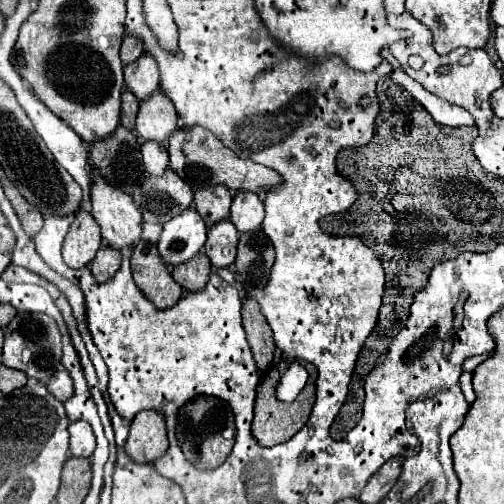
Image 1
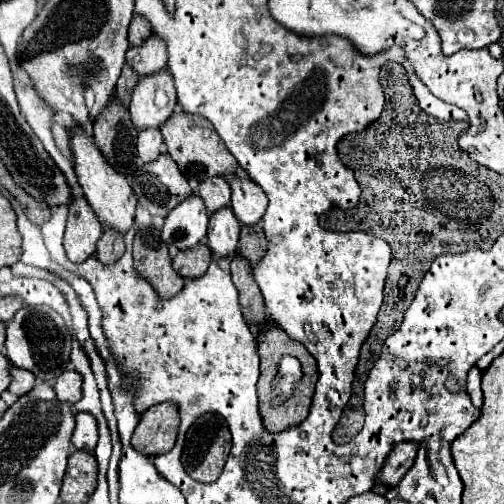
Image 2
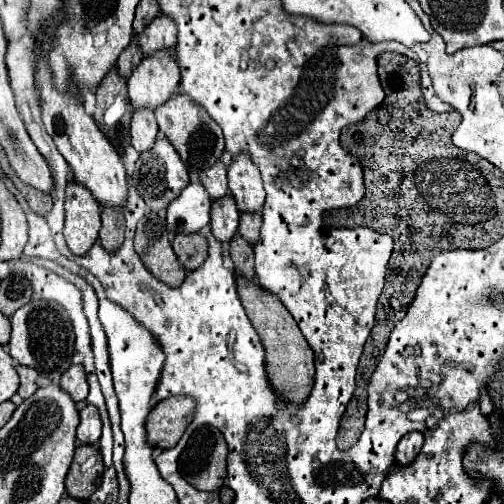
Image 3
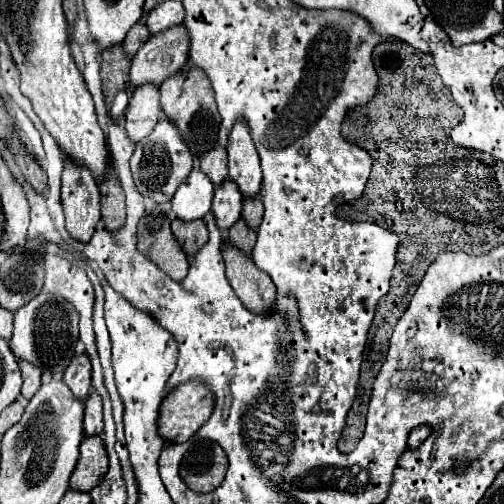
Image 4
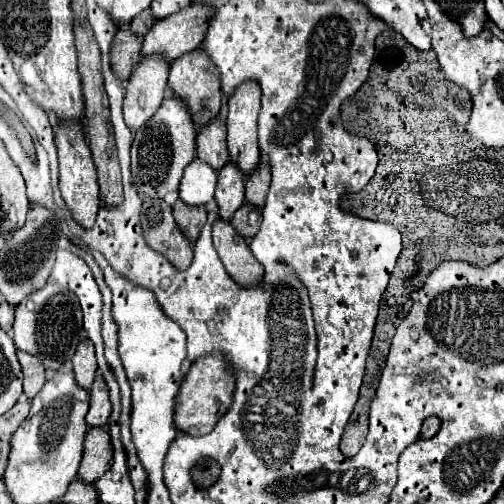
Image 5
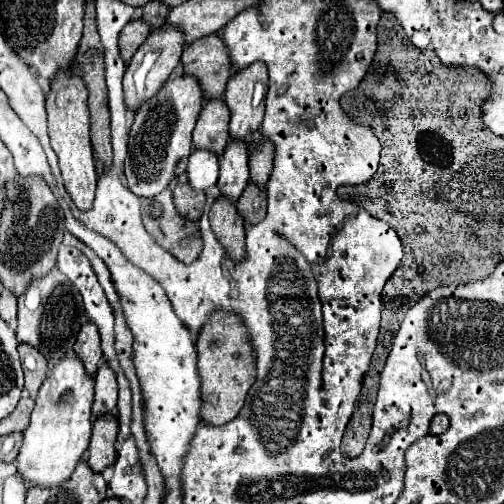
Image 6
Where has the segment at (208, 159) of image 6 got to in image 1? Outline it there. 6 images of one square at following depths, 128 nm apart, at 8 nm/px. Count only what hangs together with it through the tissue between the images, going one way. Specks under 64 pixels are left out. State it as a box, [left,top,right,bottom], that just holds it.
[158,208,206,268]

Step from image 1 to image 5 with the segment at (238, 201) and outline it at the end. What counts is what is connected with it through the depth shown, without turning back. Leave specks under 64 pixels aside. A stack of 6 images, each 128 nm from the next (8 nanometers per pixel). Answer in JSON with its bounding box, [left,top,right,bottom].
[228,82,260,176]

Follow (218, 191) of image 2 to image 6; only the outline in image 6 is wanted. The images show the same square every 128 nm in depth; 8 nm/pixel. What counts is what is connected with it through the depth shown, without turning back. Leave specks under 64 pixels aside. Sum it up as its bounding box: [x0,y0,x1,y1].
[194,100,230,154]

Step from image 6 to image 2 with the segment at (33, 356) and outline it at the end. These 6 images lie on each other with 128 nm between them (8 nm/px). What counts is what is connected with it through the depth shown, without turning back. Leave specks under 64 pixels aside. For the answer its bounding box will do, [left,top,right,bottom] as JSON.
[8,366,34,396]

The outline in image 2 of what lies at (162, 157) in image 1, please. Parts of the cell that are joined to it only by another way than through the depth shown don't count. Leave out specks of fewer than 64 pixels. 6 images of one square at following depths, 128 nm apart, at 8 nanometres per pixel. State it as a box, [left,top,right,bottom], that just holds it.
[136,128,162,162]

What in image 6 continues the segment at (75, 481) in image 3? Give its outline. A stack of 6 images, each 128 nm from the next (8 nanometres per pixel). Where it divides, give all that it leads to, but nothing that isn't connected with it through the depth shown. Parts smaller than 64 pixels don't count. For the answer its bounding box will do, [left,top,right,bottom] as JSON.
[88,414,118,472]

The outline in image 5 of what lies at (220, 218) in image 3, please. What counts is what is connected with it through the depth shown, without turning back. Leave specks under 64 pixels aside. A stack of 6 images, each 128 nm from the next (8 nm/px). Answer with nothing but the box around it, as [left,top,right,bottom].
[214,164,244,220]

